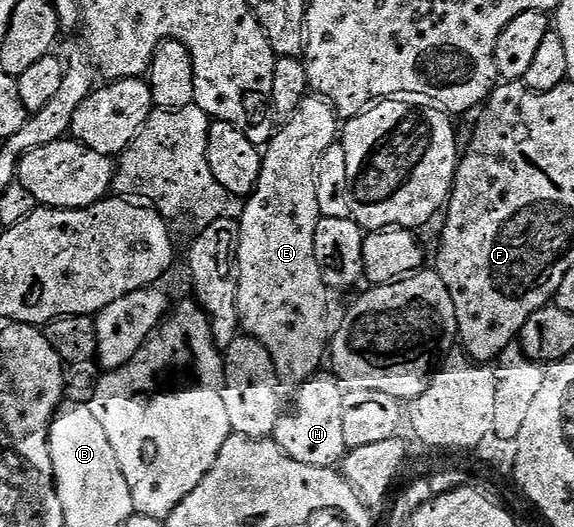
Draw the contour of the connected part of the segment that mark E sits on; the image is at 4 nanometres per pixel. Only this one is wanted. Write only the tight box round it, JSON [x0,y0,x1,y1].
[237,97,339,385]

